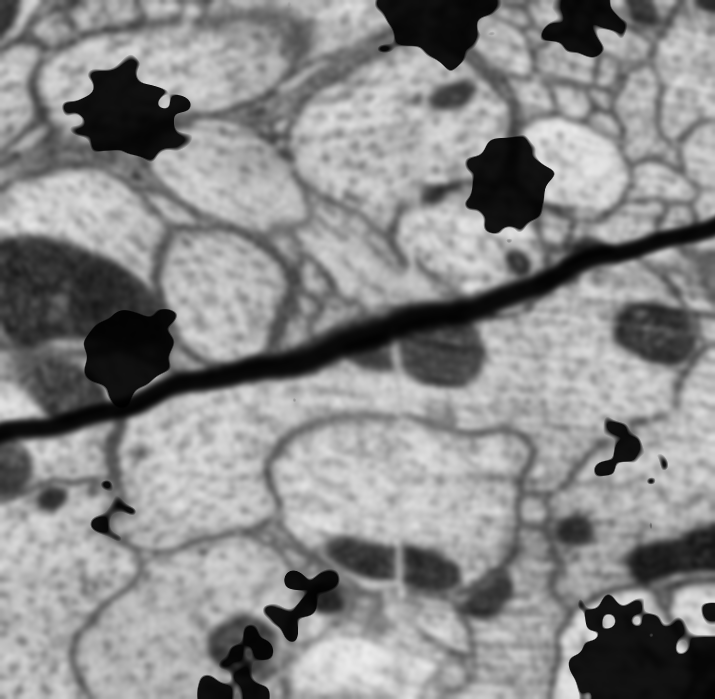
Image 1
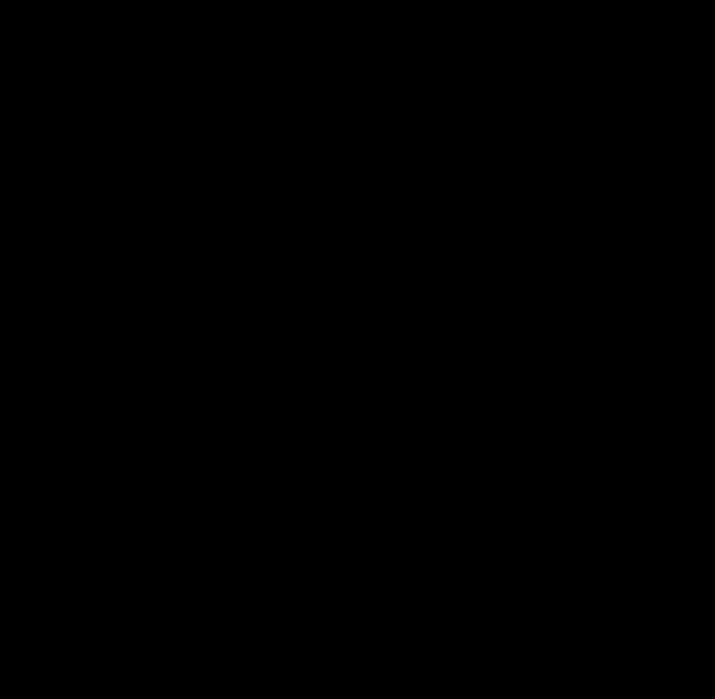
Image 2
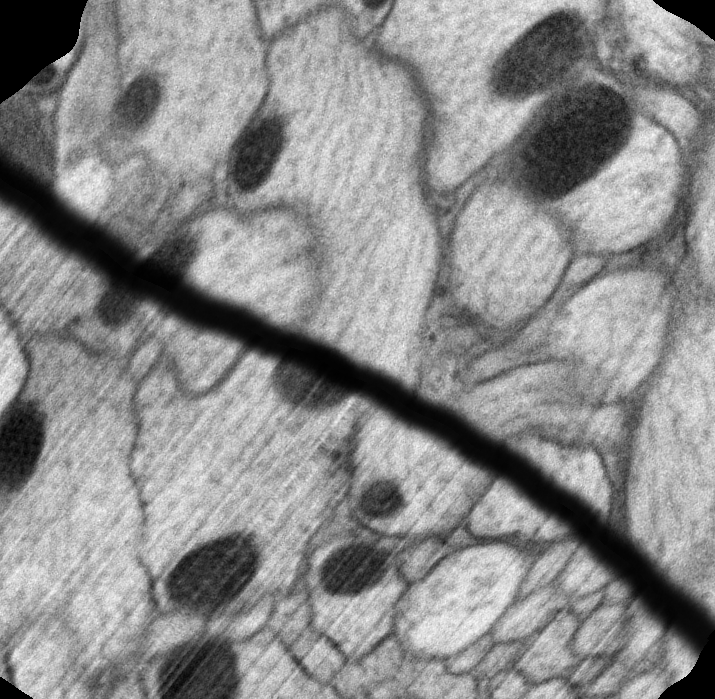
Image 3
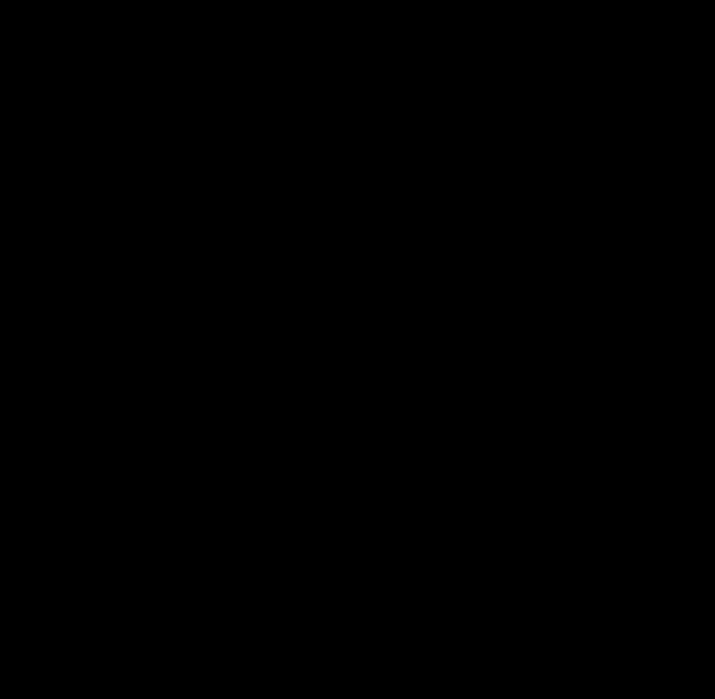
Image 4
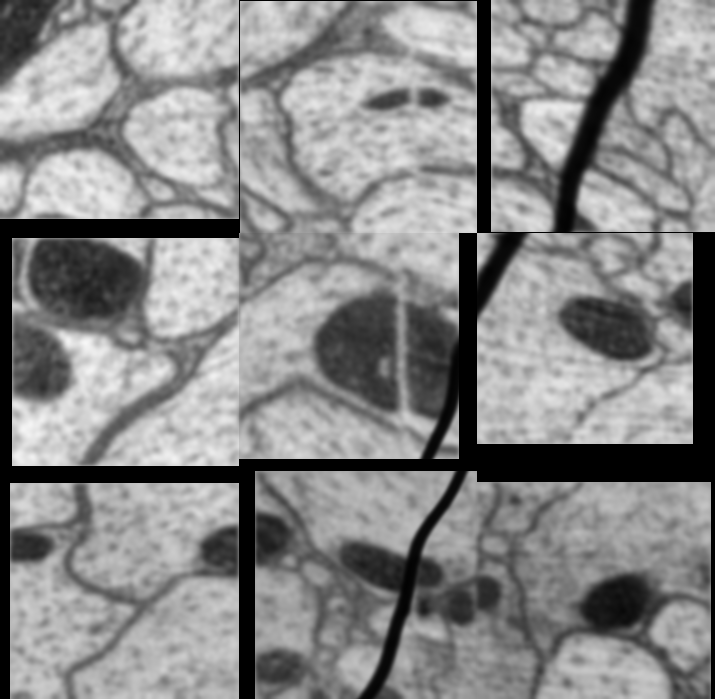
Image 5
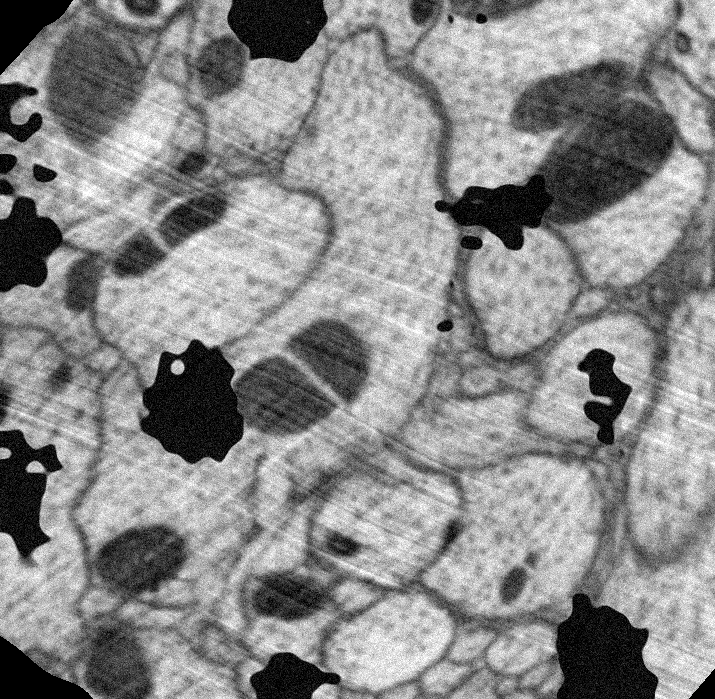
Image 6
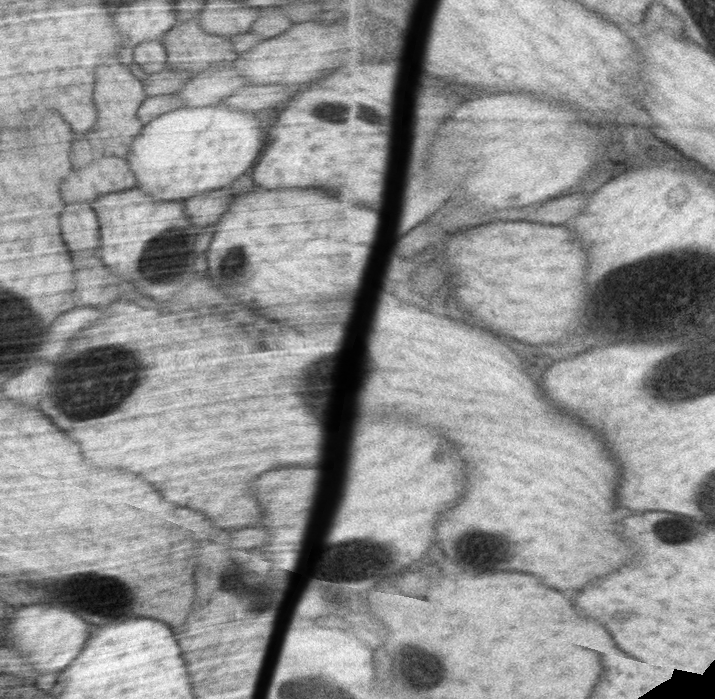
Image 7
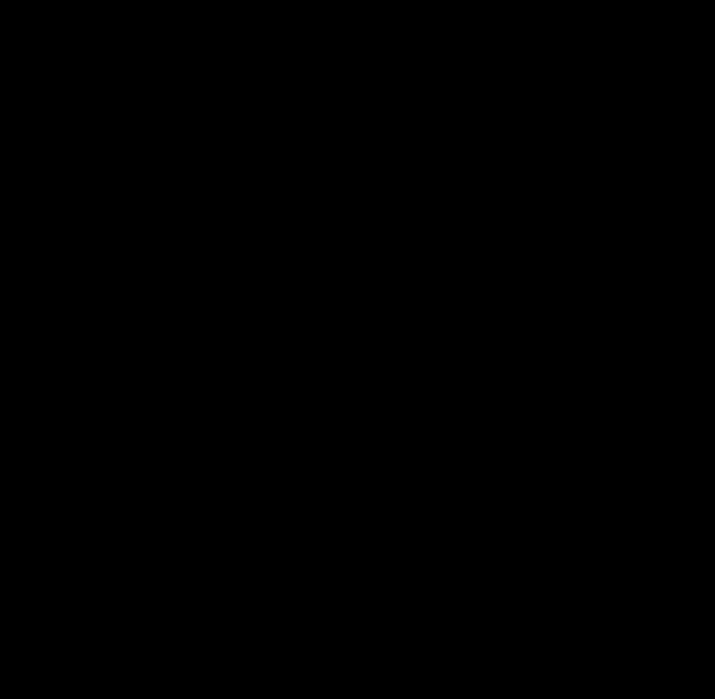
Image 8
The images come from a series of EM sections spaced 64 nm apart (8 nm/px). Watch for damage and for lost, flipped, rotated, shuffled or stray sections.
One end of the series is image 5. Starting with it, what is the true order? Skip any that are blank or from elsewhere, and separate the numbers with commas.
5, 3, 7, 6, 1

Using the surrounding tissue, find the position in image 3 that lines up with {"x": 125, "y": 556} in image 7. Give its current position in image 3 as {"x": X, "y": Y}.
{"x": 68, "y": 443}

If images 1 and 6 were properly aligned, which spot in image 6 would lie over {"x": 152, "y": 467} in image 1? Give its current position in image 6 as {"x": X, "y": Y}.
{"x": 388, "y": 112}

